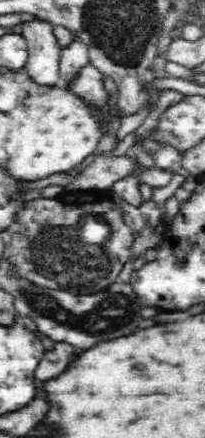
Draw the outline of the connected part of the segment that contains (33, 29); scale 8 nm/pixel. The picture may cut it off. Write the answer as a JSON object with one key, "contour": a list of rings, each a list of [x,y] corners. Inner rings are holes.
{"contour":[[[36,17],[24,20],[20,24],[20,30],[27,42],[28,56],[25,67],[32,79],[44,85],[60,84],[60,47],[53,33],[53,24]]]}

